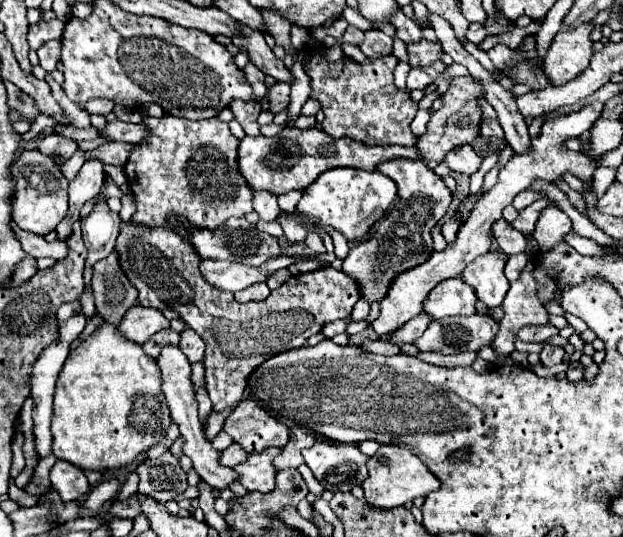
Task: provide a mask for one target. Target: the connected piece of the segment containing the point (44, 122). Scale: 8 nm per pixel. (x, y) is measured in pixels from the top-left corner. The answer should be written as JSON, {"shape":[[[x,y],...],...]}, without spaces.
{"shape":[[[38,115],[38,119],[32,123],[32,127],[30,127],[30,131],[21,135],[22,141],[30,141],[30,139],[34,139],[36,135],[40,135],[40,133],[44,133],[44,131],[48,131],[50,127],[54,127],[56,125],[56,121],[52,119],[52,117],[48,117],[48,115]]]}

